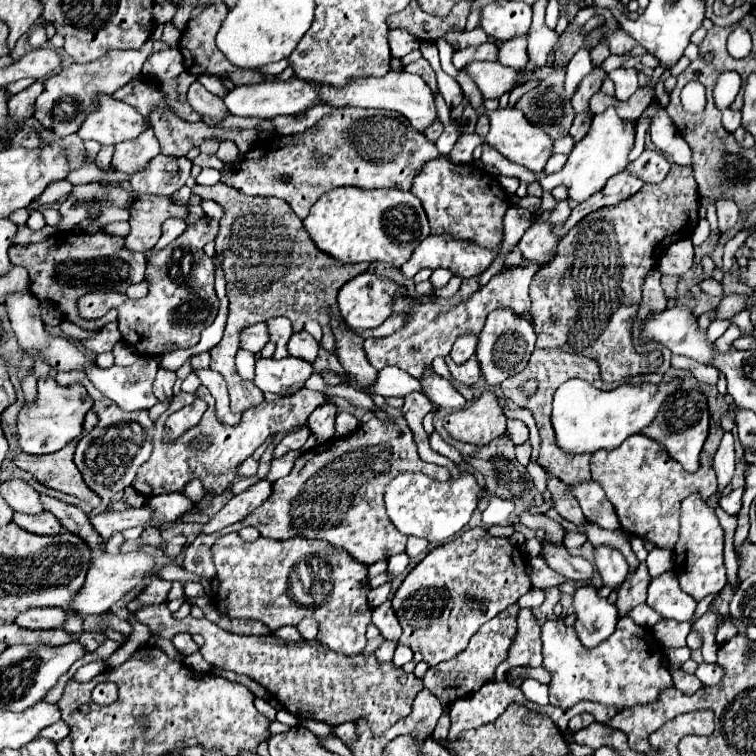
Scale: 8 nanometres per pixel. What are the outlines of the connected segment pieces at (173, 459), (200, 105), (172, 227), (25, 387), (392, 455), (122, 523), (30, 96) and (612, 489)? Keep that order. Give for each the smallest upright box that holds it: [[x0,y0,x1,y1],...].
[[134,386,324,497],[188,80,228,118],[146,219,187,258],[22,374,36,404],[182,418,450,578],[92,506,152,540],[8,82,44,120],[590,434,718,548]]

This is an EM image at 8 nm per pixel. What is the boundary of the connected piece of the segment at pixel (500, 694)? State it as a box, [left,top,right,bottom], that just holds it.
[448,682,616,742]

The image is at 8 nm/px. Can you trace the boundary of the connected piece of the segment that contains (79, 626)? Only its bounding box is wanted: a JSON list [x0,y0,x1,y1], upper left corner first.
[62,613,83,641]

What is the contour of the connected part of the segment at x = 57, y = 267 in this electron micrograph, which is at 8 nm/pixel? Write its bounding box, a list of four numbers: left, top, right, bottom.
[10,232,146,330]

